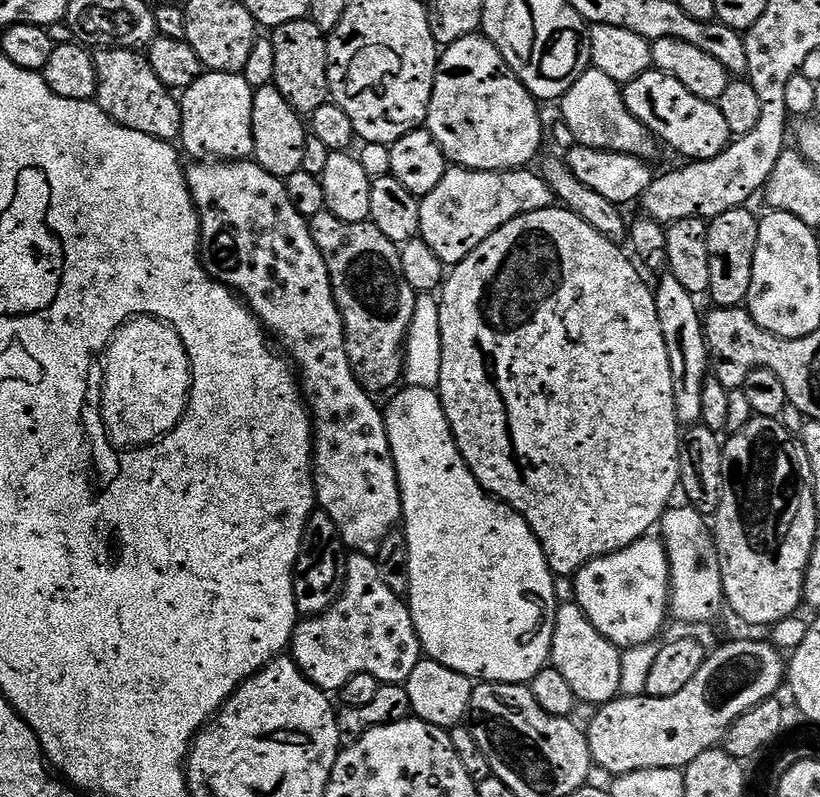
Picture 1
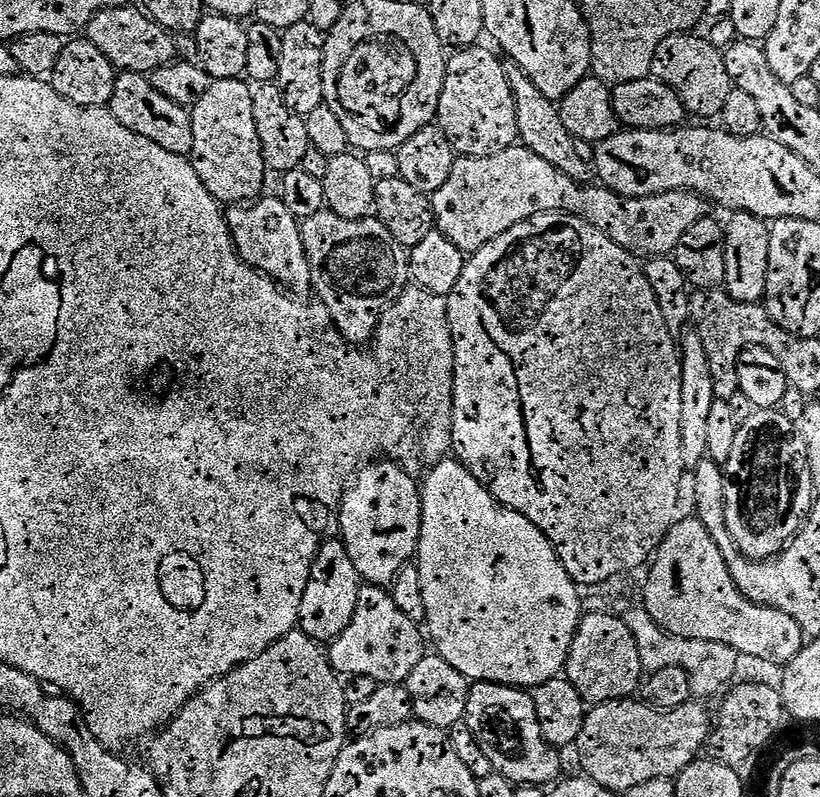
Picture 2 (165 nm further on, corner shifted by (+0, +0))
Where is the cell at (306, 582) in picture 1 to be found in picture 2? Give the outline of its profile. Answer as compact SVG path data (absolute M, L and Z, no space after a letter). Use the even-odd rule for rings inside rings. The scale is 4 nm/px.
M325 539L321 543L318 554L314 558L314 566L310 570L310 582L306 582L306 590L302 594L300 607L299 631L305 632L312 640L331 642L350 626L350 618L354 618L354 610L358 610L358 594L362 581L358 570L354 570L354 562L350 562L350 554L343 540Z

